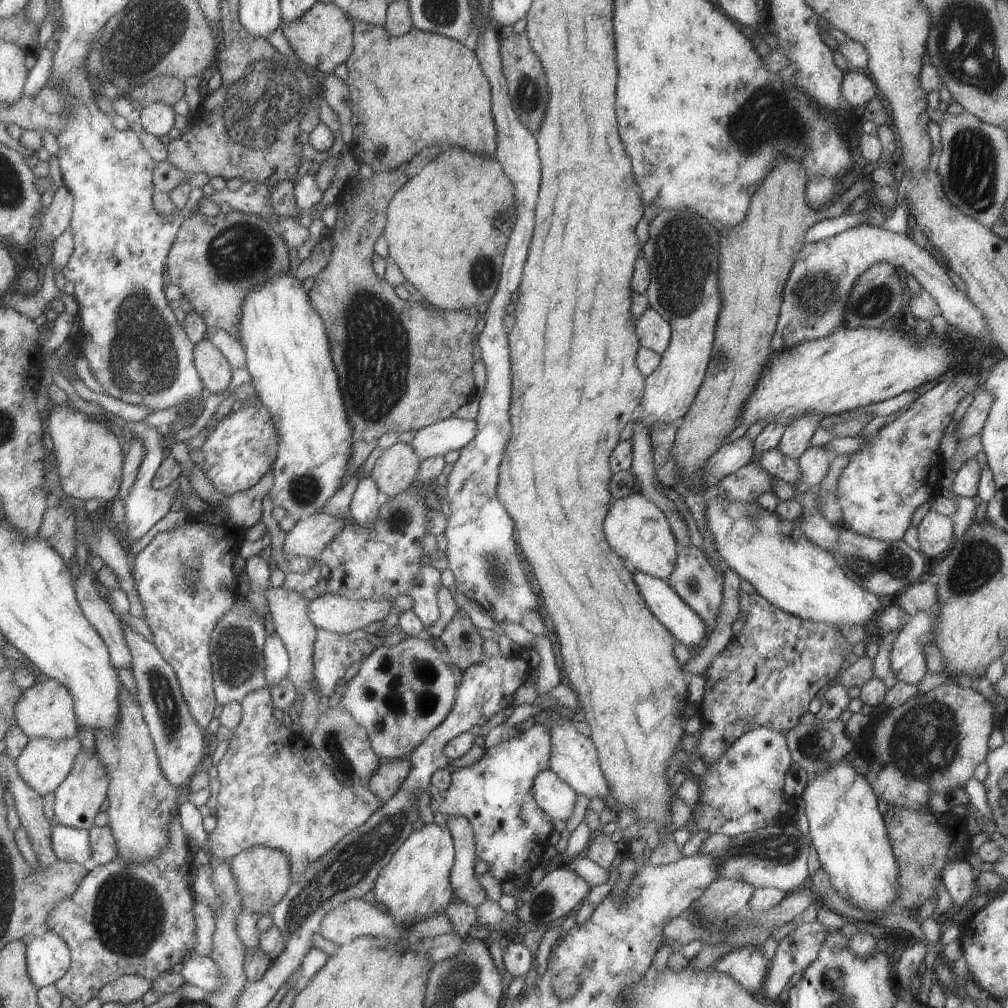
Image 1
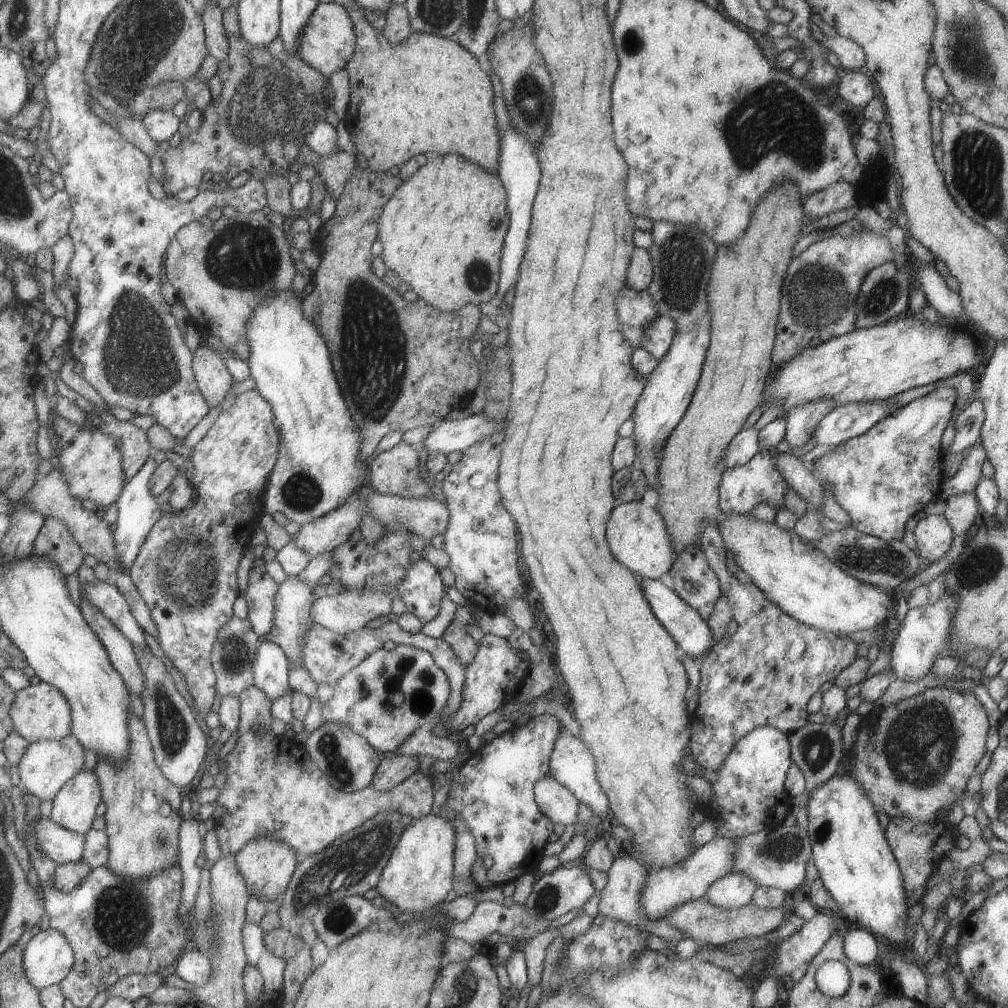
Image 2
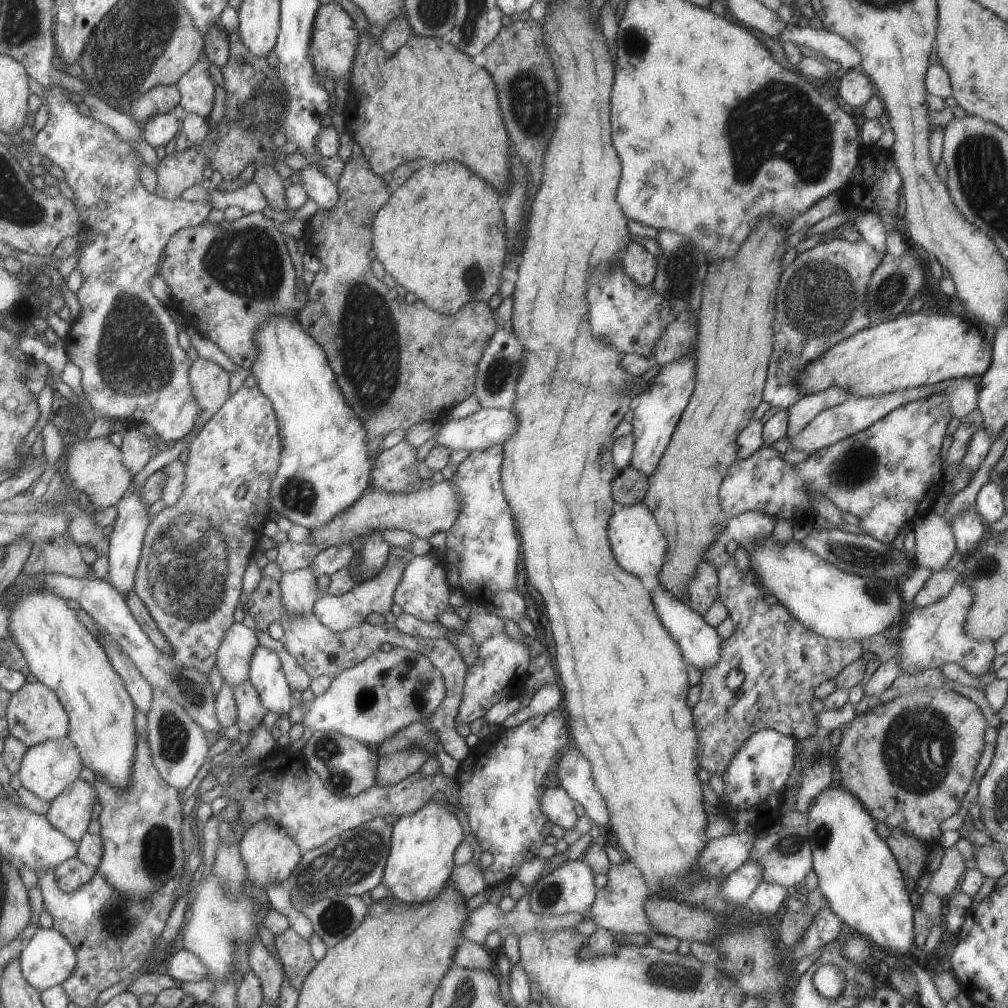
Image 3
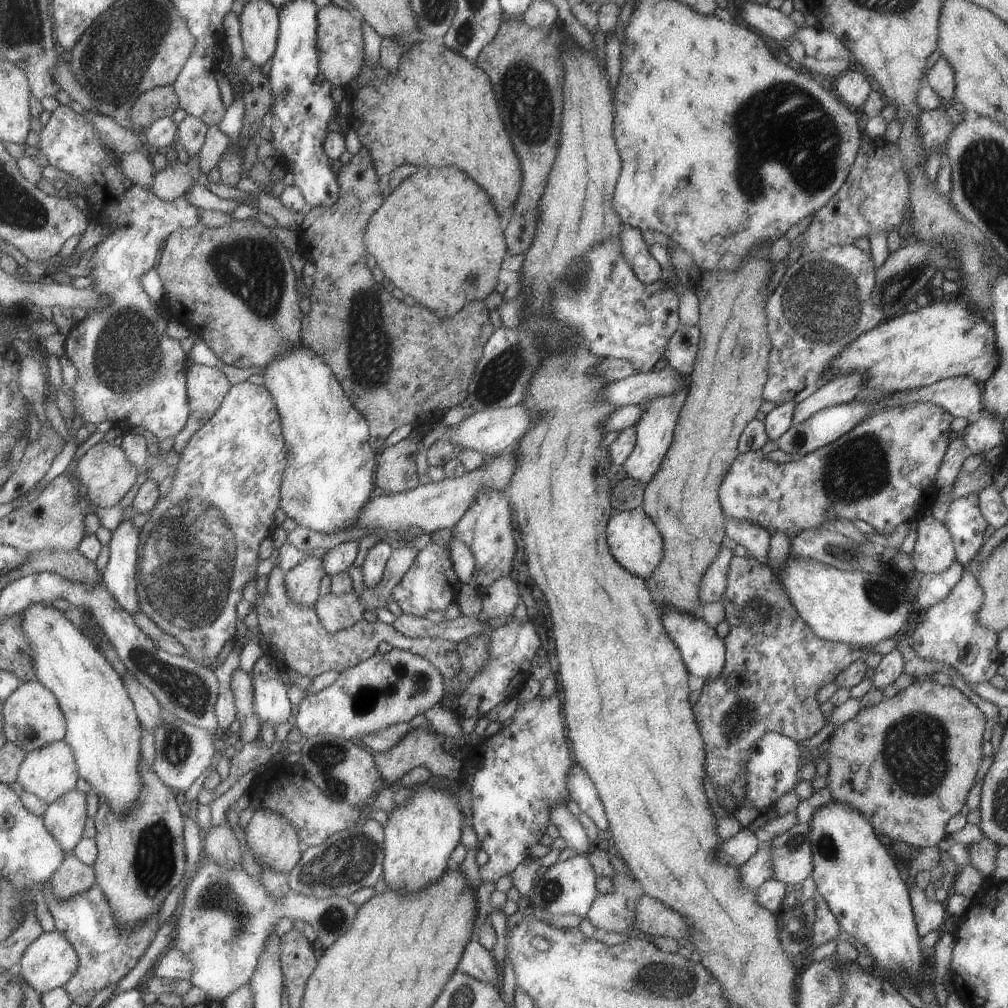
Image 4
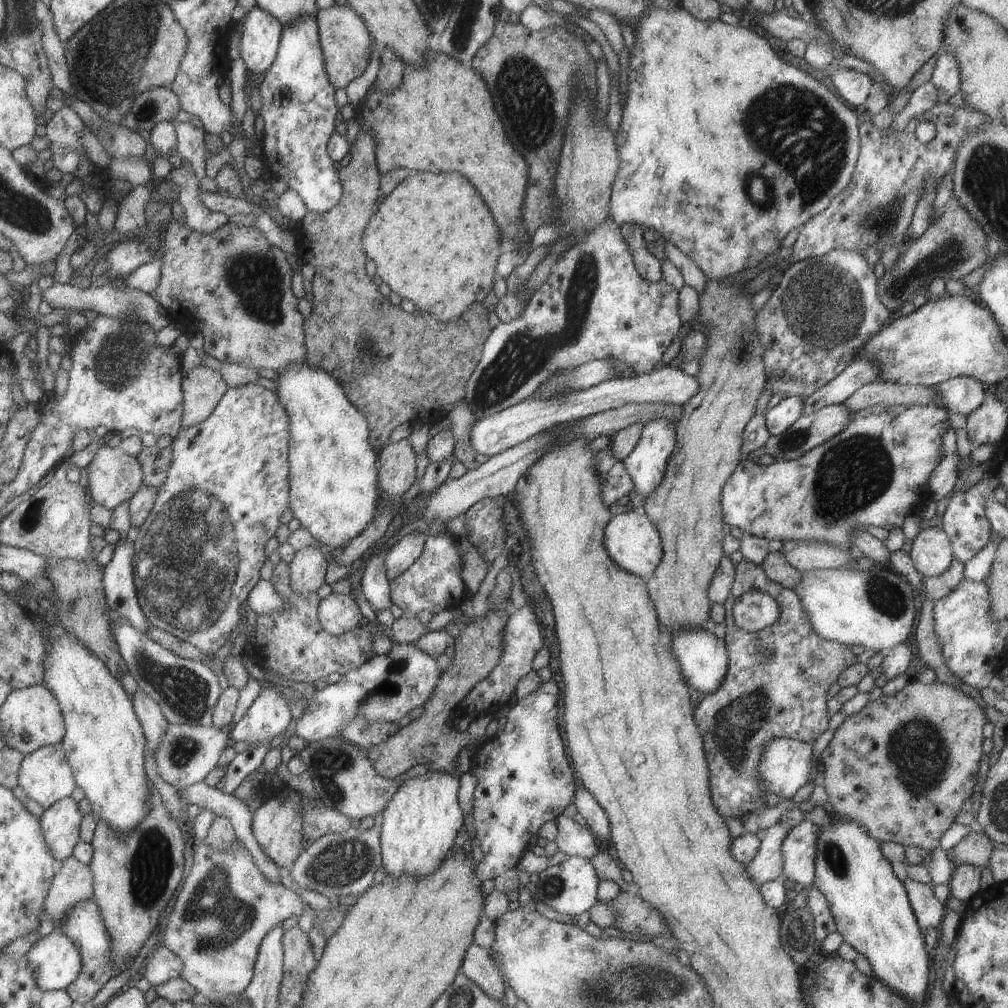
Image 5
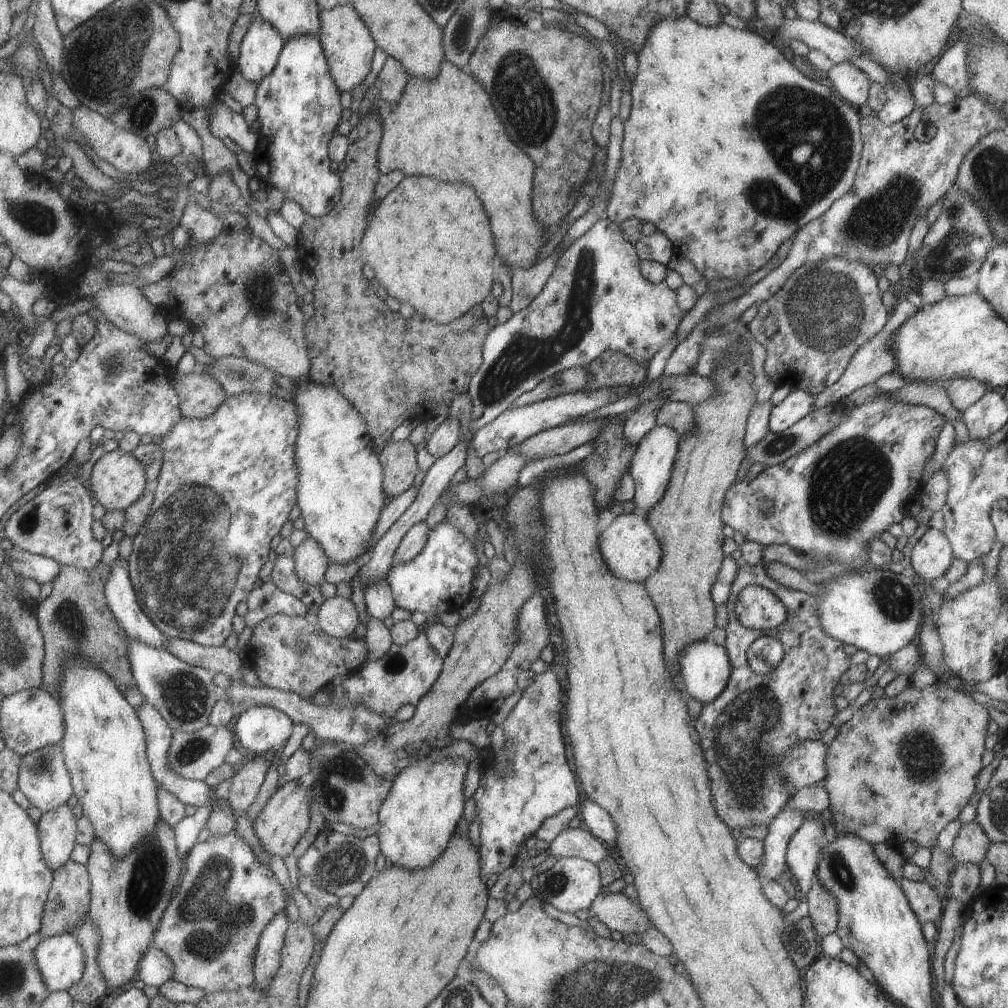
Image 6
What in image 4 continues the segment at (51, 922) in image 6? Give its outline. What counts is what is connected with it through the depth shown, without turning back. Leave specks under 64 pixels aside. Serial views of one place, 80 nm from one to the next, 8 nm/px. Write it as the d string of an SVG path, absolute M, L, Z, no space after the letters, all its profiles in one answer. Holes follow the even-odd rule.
M72 852L65 854L50 878L52 891L60 899L82 893L93 883L93 867L79 862Z

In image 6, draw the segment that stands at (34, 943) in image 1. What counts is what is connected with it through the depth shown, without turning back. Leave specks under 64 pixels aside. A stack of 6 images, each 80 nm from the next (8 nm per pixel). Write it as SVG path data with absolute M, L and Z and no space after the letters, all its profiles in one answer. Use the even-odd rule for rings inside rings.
M69 932L40 939L31 953L49 993L66 991L83 974L84 954L78 940Z

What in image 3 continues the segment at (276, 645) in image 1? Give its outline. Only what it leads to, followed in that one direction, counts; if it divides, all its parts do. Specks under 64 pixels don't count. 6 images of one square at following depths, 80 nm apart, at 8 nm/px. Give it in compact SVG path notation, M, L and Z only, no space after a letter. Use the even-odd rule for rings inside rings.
M257 645L250 660L248 681L257 691L266 712L287 714L292 705L291 689L287 684L278 654L270 647Z

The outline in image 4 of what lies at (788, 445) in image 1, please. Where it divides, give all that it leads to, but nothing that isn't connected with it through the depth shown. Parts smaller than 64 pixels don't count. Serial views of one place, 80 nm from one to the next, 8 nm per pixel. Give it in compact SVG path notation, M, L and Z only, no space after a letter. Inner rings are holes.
M851 372L829 379L800 403L794 404L792 425L798 425L800 422L807 420L808 416L819 409L853 400L859 394L861 388L862 376L858 372Z

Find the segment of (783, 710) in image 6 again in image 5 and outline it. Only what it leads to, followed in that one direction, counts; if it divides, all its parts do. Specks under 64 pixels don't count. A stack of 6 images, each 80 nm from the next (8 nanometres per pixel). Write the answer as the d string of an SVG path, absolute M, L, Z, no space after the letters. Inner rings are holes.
M743 558L734 563L732 585L723 601L726 631L724 643L727 649L727 668L721 684L710 693L704 694L699 704L692 709L694 723L702 736L702 747L709 772L709 790L712 802L723 816L738 818L763 805L771 805L776 797L763 796L758 788L756 768L762 746L771 739L785 737L805 741L815 740L827 729L830 719L825 708L825 692L836 682L839 673L856 662L850 645L822 639L811 626L799 597L793 589L773 582L760 564ZM750 589L767 593L777 603L779 616L775 622L758 631L737 628L732 617L735 601Z

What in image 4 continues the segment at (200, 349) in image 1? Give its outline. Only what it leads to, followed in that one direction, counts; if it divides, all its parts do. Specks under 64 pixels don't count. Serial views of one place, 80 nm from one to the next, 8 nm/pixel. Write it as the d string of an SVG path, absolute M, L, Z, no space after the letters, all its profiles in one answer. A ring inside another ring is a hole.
M199 363L188 364L185 376L190 411L186 424L174 436L172 448L177 454L184 449L191 435L199 430L219 408L230 387L227 378L218 367Z

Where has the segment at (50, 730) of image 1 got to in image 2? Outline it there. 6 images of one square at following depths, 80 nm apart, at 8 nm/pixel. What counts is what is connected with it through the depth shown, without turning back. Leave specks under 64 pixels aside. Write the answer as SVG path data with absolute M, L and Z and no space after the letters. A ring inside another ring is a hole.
M40 680L34 685L30 684L18 690L8 713L12 720L12 728L28 743L41 739L61 740L70 734L72 720L67 700L64 699L59 689L45 681Z

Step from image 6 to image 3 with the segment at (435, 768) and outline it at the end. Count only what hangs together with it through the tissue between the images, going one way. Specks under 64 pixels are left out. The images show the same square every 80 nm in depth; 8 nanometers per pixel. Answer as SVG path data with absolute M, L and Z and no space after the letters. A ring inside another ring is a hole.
M433 800L425 803L417 812L400 816L392 824L390 847L382 872L381 884L386 888L399 888L399 894L391 890L395 898L403 904L421 904L431 901L441 892L450 880L454 864L455 847L462 841L465 824L458 813L447 805L436 804Z

